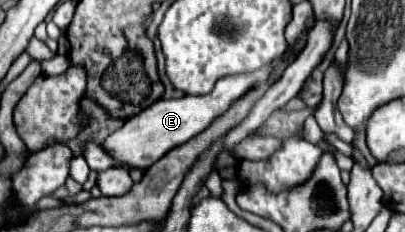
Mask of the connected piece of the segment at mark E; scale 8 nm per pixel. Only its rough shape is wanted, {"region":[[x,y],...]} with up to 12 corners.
{"region":[[220,78],[212,94],[158,100],[102,142],[120,164],[148,168],[208,128],[268,78]]}

